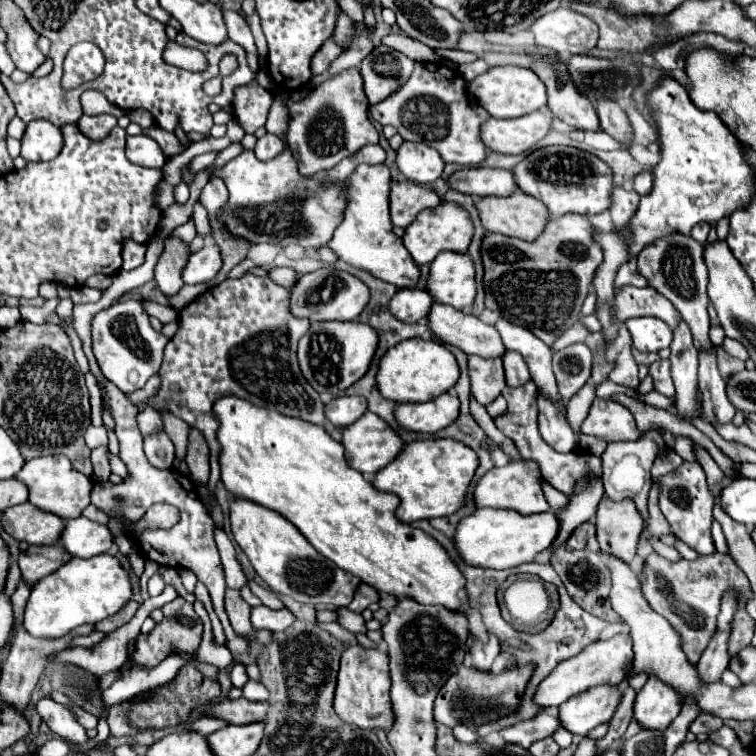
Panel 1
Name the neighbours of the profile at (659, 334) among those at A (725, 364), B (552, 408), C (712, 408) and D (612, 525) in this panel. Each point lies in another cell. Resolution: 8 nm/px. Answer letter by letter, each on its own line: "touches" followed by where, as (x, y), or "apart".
A: apart
B: apart
C: apart
D: apart

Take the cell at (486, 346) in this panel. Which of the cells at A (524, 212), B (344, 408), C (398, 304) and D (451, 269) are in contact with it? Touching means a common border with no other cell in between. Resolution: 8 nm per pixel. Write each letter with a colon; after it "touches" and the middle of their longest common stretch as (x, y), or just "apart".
A: apart
B: apart
C: touches (430, 309)
D: touches (452, 306)

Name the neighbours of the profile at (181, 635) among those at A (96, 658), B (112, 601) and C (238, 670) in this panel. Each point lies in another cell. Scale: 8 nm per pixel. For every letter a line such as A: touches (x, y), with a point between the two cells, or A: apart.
A: touches (128, 643)
B: apart
C: apart

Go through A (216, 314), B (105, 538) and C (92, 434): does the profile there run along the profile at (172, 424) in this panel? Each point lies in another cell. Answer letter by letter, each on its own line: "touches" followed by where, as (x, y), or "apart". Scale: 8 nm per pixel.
A: touches (175, 415)
B: apart
C: apart

